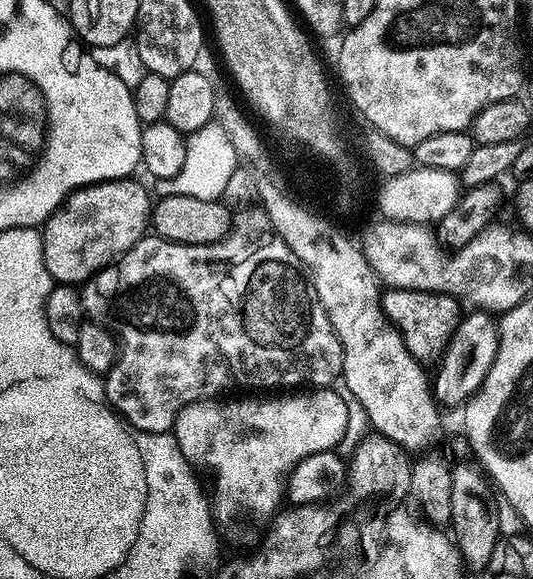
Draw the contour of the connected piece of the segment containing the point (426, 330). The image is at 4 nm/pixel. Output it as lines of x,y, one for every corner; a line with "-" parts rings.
399,287
386,289
381,292
381,305
389,323
403,338
408,352
419,361
437,360
458,327
459,300
442,291
409,291

